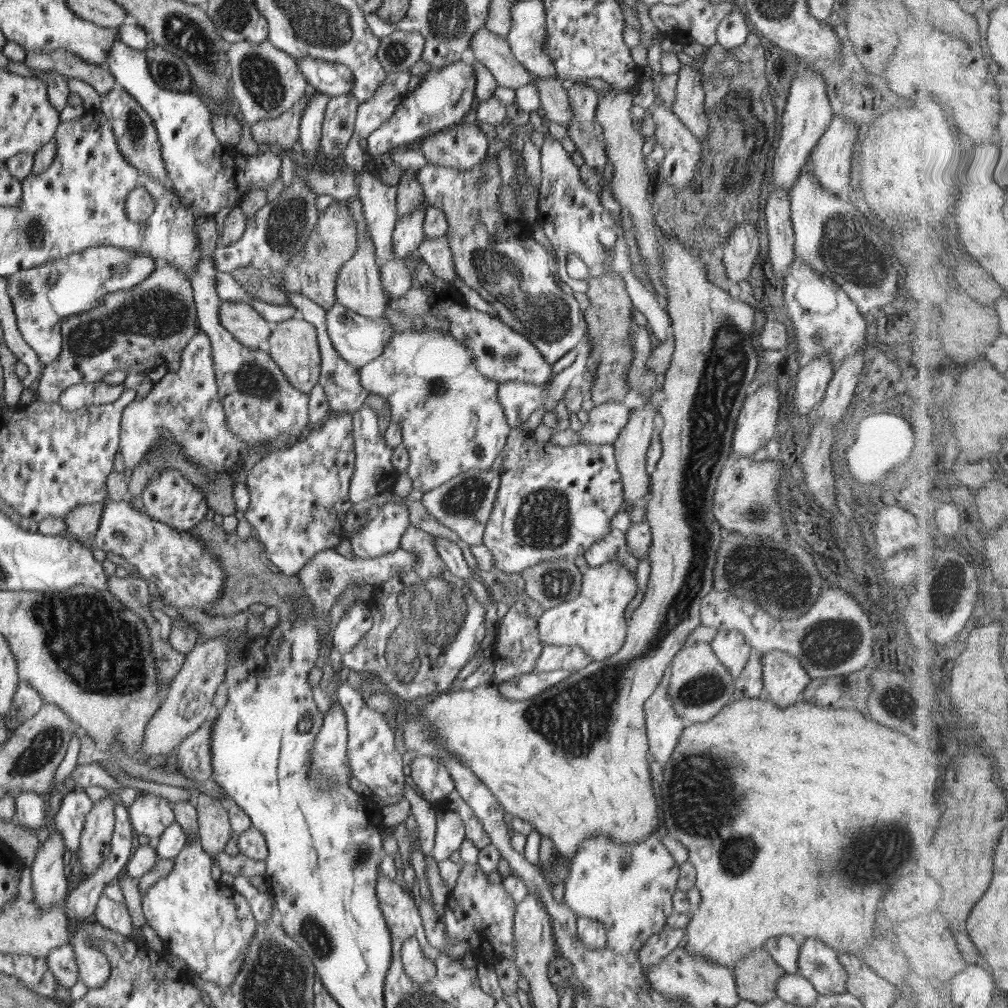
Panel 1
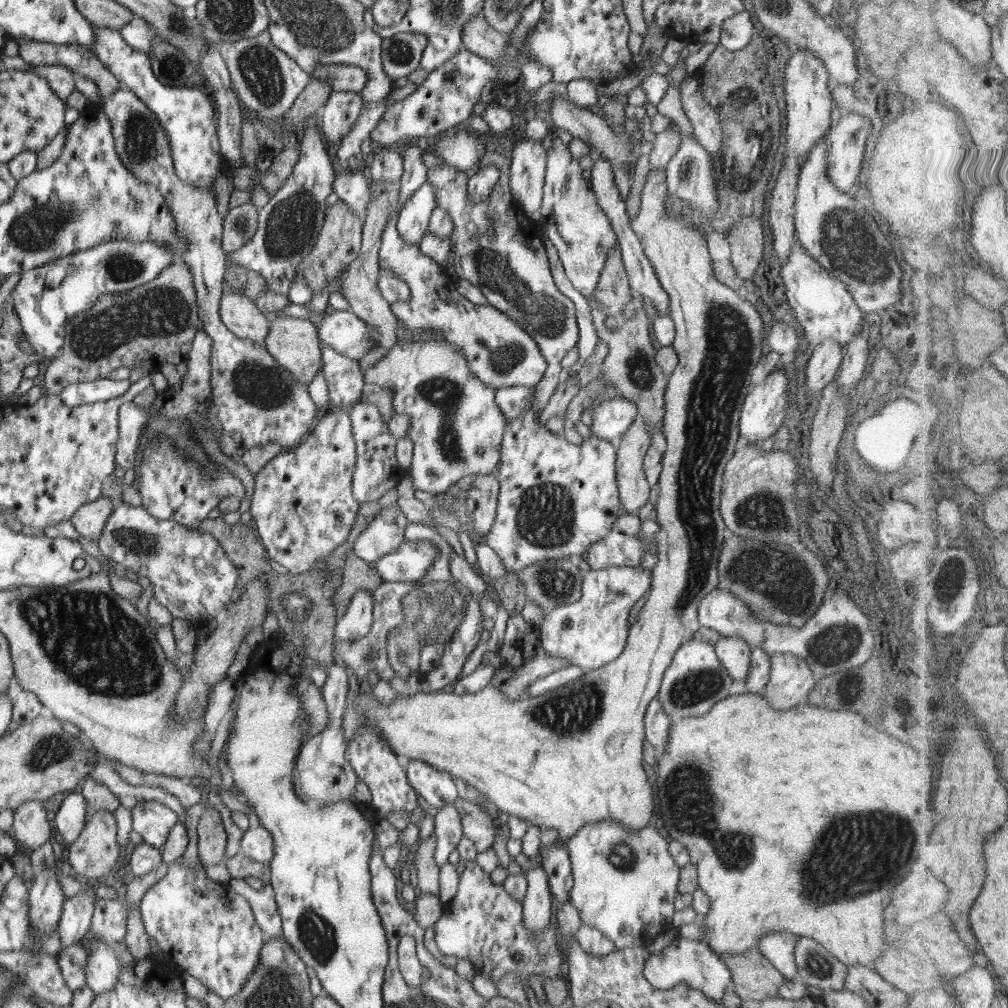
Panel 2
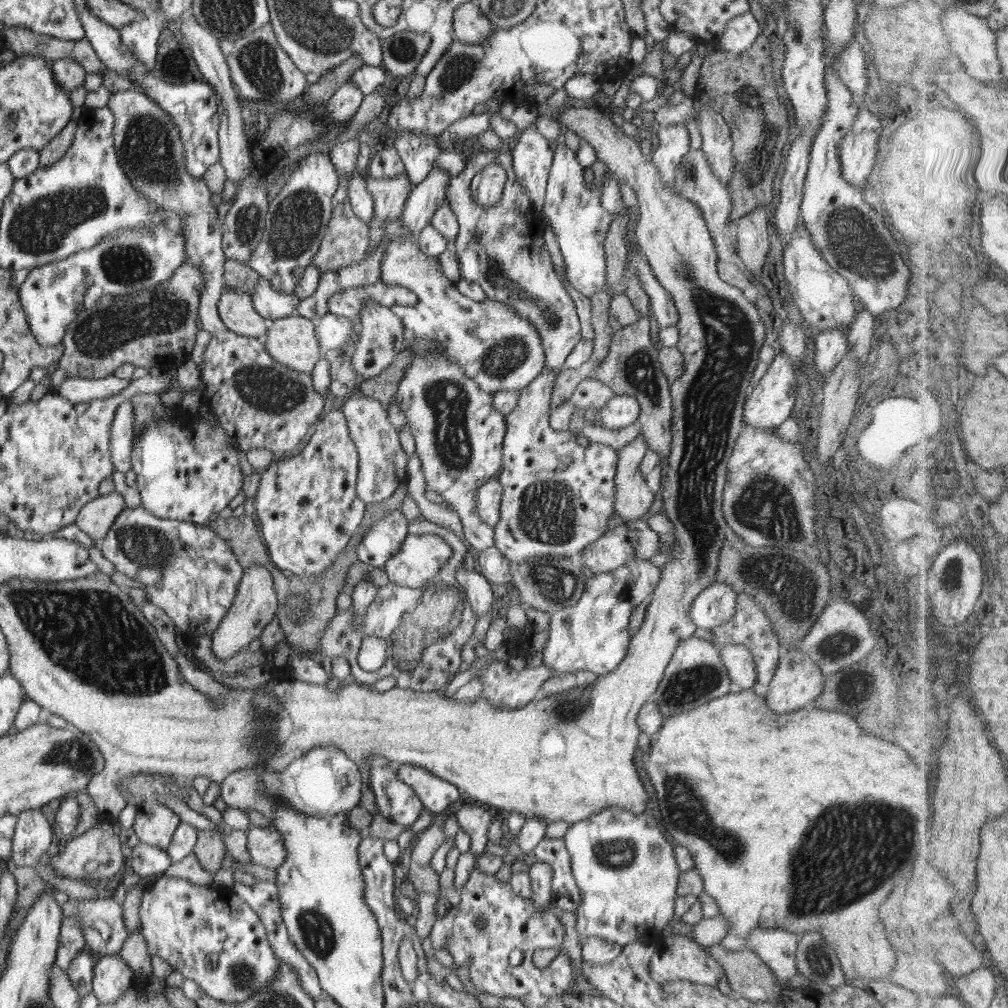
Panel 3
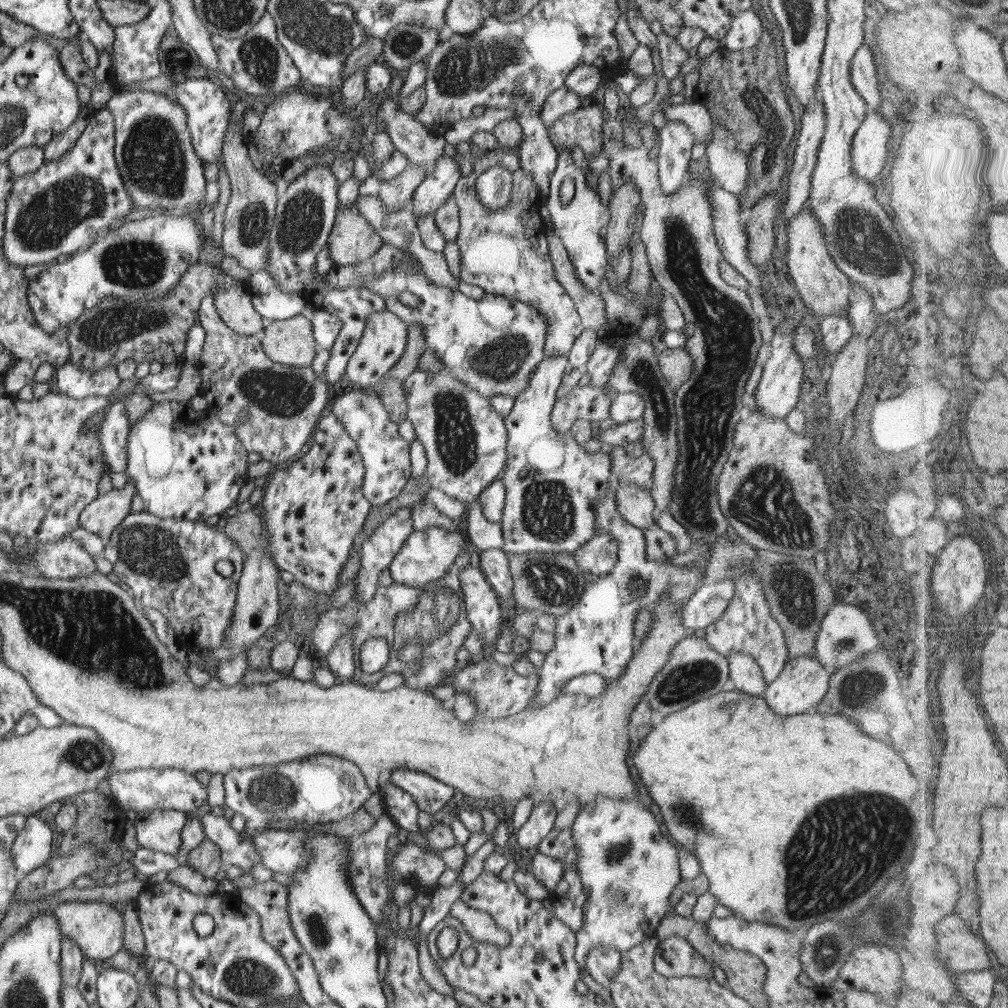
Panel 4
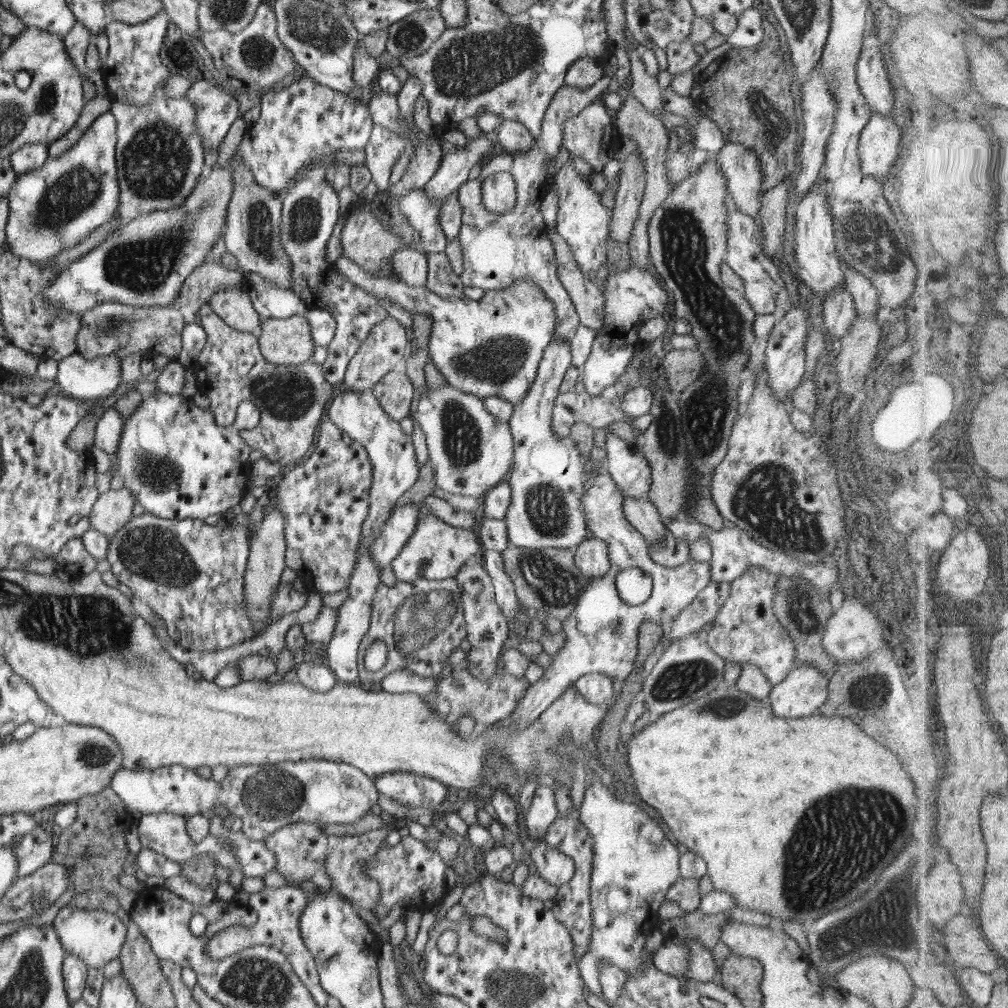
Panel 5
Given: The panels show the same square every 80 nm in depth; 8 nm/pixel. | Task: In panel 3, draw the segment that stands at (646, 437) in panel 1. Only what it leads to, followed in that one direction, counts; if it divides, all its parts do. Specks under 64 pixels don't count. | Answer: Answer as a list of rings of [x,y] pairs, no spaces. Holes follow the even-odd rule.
[[[639,434],[632,442],[629,442],[624,448],[617,451],[618,461],[615,474],[615,497],[614,506],[616,508],[616,517],[624,522],[647,520],[648,511],[652,506],[654,495],[647,485],[647,482],[639,473],[641,460],[645,452],[649,449],[647,442],[642,434]]]

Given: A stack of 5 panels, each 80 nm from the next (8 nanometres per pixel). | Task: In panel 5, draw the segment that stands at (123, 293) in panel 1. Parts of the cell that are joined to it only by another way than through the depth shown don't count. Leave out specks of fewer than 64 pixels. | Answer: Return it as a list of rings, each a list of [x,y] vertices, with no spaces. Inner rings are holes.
[[[202,263],[192,271],[192,274],[188,275],[188,278],[185,278],[184,284],[180,289],[180,294],[168,306],[150,306],[150,308],[131,307],[128,304],[122,305],[119,302],[106,302],[92,307],[81,316],[82,325],[76,337],[78,353],[83,354],[83,357],[89,361],[93,358],[106,355],[116,355],[122,359],[134,353],[140,353],[141,358],[147,358],[148,356],[154,358],[154,356],[160,354],[162,356],[168,356],[171,360],[177,360],[182,350],[181,332],[184,330],[184,327],[194,323],[200,307],[207,304],[214,293],[233,288],[239,289],[245,273],[241,269],[230,270],[221,263]]]

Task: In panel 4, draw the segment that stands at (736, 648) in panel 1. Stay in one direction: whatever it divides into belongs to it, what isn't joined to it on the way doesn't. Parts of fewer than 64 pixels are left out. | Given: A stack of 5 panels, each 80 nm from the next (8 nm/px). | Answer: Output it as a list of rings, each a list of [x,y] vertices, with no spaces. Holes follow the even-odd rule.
[[[737,652],[727,658],[729,662],[729,679],[739,691],[763,696],[767,684],[762,676],[760,666],[749,654]]]

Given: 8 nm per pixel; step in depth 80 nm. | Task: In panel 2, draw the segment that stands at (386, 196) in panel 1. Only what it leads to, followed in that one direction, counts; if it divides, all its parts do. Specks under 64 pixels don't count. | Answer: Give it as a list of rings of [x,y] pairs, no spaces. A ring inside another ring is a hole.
[[[400,205],[395,208],[395,213],[389,218],[381,234],[379,250],[379,268],[393,272],[408,285],[411,292],[408,300],[391,305],[396,319],[401,320],[411,332],[440,330],[445,340],[463,352],[471,371],[486,386],[493,386],[495,389],[536,386],[547,369],[547,360],[535,338],[490,303],[479,305],[464,298],[457,291],[456,279],[448,276],[433,258],[424,254],[418,244],[407,243],[399,233],[396,228],[399,210]]]

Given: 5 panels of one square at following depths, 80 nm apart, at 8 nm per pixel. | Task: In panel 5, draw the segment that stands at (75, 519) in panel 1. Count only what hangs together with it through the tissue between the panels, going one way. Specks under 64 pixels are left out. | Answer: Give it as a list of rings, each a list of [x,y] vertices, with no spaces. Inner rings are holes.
[[[126,486],[101,493],[88,515],[90,528],[113,538],[133,518],[134,500]]]

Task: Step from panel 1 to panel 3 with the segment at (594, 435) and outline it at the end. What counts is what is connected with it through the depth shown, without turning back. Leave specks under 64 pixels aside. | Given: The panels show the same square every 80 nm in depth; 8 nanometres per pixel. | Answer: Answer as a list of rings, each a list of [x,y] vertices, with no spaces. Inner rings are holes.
[[[629,394],[615,395],[598,410],[597,420],[604,428],[618,430],[639,420],[640,403]]]

